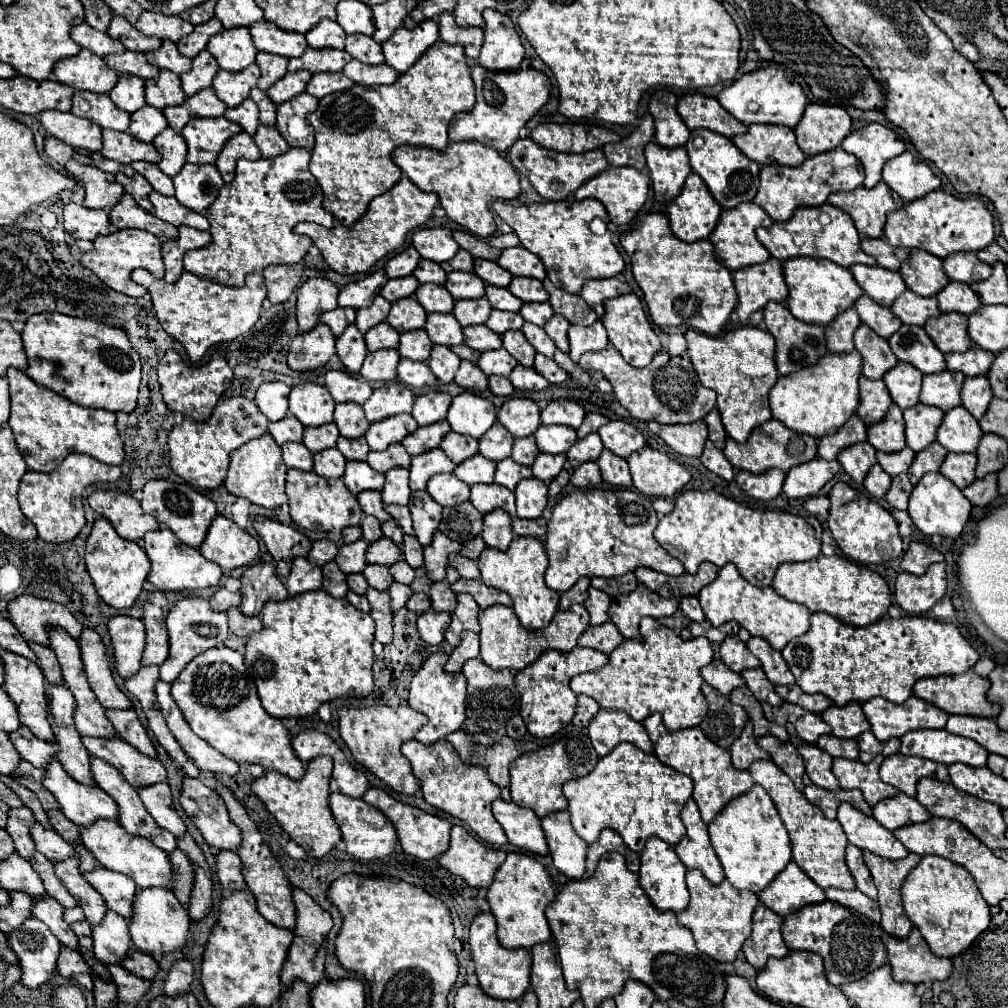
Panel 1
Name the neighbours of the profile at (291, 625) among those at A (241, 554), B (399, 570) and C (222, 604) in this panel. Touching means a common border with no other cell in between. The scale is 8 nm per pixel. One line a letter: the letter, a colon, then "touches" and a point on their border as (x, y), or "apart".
A: apart
B: apart
C: apart

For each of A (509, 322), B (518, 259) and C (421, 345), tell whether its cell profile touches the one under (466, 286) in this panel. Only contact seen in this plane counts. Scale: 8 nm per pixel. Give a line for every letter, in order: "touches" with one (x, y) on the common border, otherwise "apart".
A: apart
B: apart
C: apart

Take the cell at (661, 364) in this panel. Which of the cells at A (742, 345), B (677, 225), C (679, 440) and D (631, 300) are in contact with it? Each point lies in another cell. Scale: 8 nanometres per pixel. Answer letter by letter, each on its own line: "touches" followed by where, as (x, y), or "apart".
A: touches (700, 380)
B: apart
C: touches (682, 423)
D: touches (628, 363)

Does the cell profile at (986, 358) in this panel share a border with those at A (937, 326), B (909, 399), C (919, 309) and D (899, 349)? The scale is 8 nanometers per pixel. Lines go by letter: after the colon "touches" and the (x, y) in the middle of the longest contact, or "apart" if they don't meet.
A: touches (959, 352)
B: apart
C: apart
D: touches (945, 362)

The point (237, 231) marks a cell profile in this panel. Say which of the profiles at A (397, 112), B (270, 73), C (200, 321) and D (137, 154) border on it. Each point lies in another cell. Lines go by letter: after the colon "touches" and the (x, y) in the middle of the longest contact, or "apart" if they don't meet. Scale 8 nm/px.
A: touches (319, 187)
B: apart
C: touches (219, 282)
D: apart

